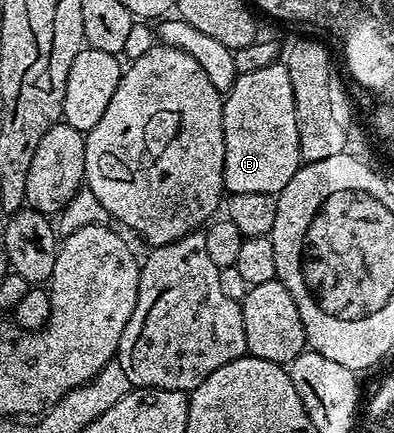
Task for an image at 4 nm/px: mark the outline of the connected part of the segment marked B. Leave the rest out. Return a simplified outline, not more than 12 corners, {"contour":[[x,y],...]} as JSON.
{"contour":[[278,61],[221,108],[226,192],[276,196],[303,165]]}

